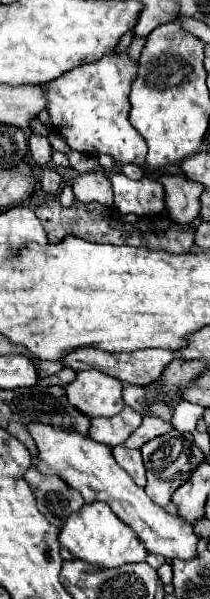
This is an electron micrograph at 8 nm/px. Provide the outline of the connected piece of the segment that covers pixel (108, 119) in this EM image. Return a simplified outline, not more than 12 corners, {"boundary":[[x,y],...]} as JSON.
{"boundary":[[112,52],[46,82],[68,148],[144,164],[136,64]]}

